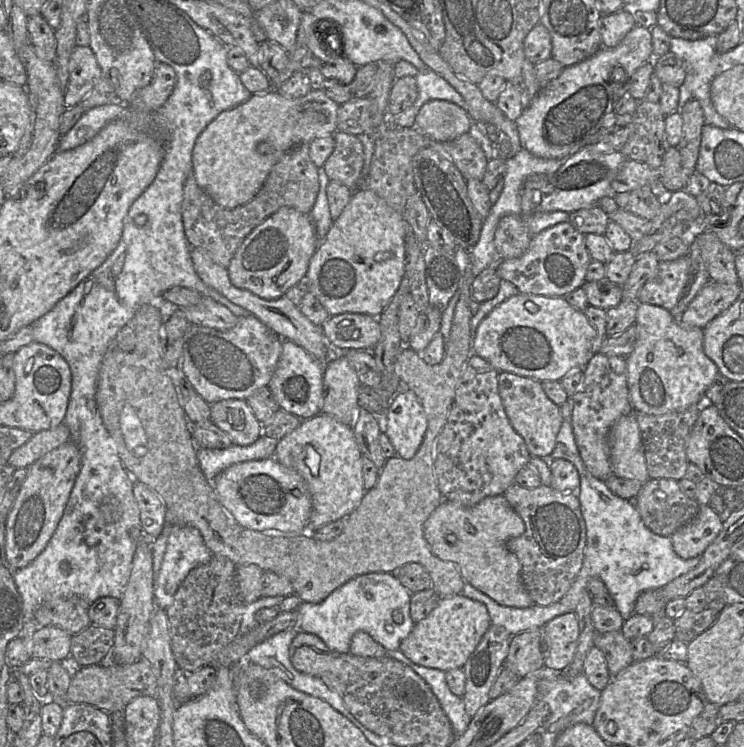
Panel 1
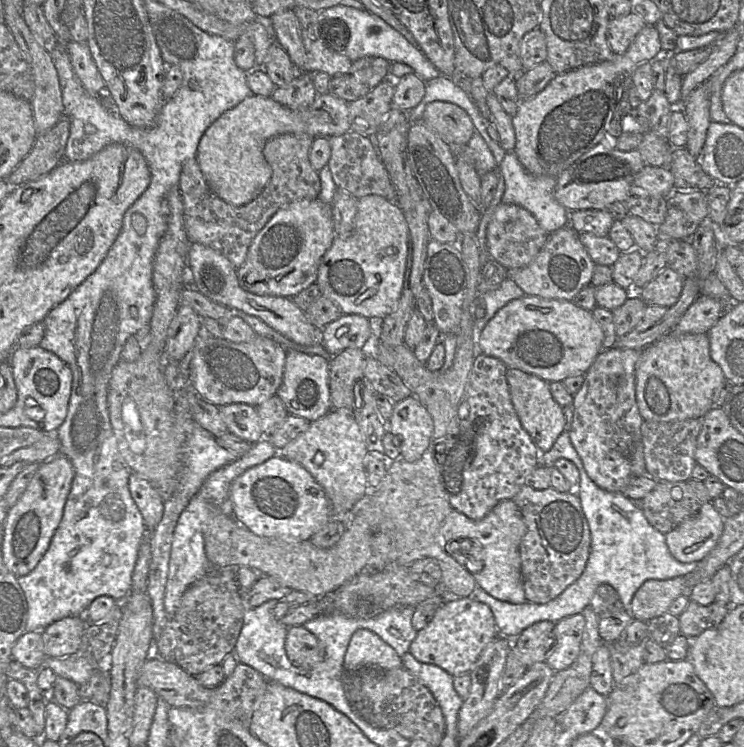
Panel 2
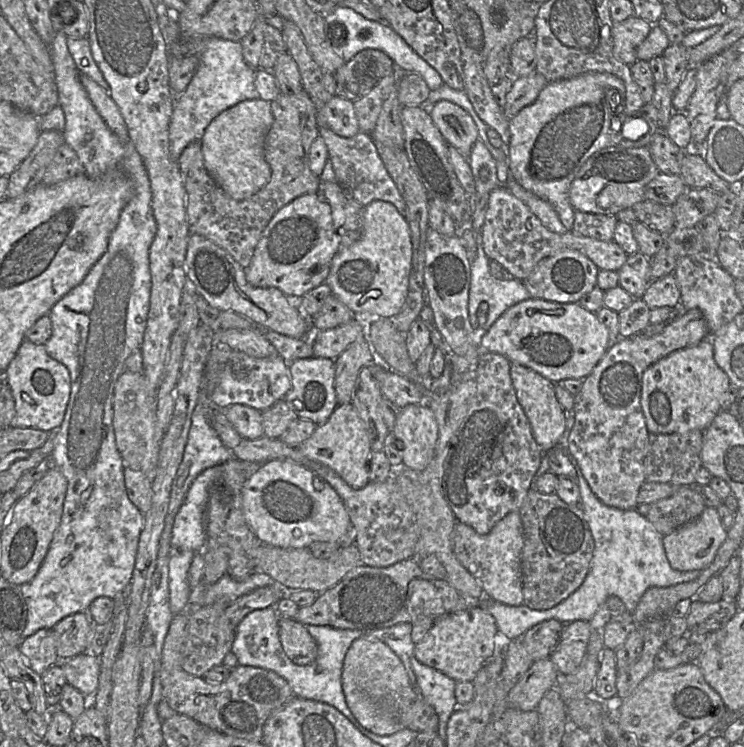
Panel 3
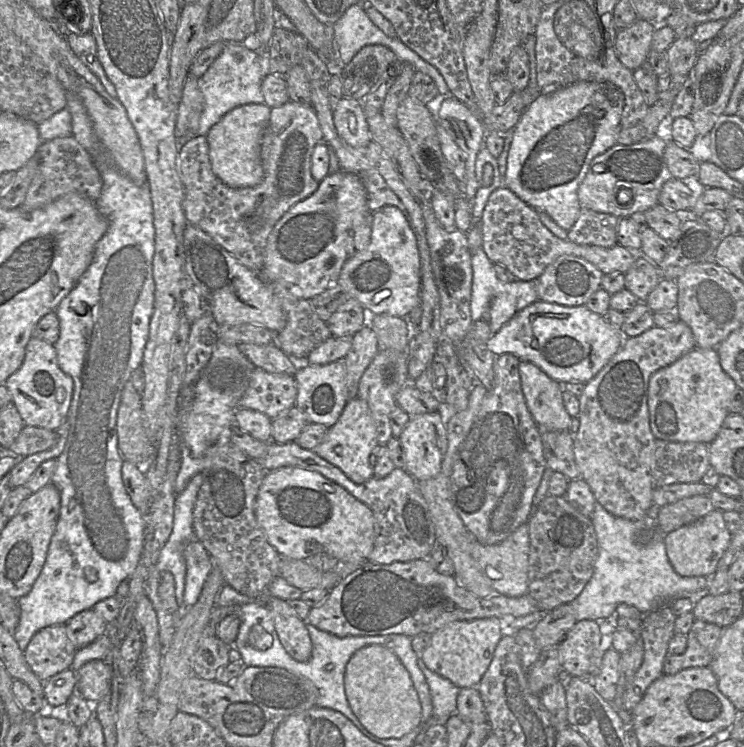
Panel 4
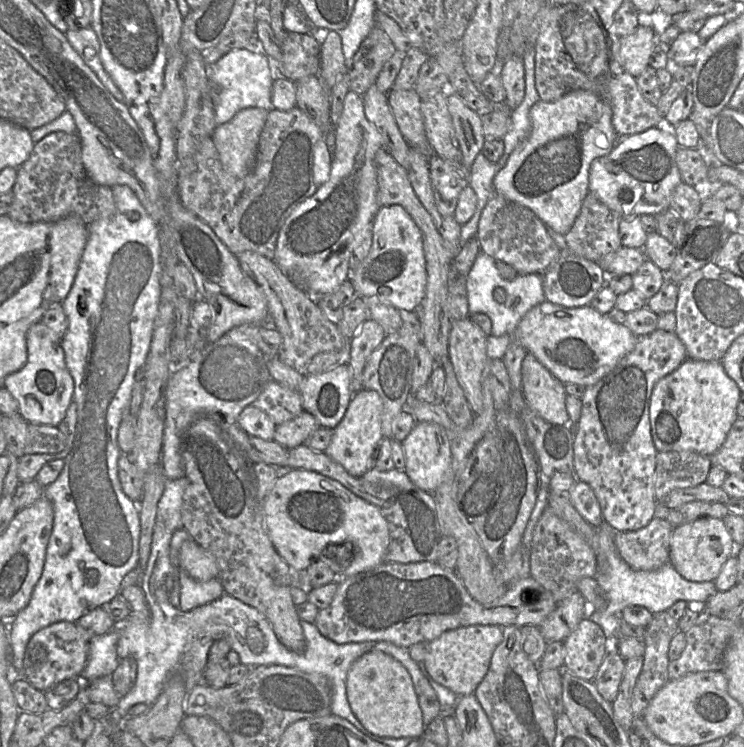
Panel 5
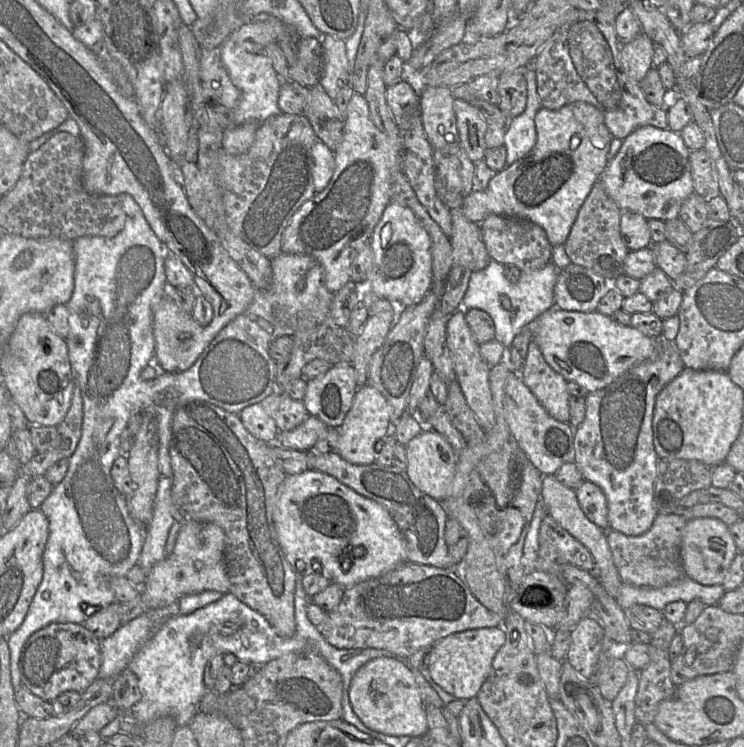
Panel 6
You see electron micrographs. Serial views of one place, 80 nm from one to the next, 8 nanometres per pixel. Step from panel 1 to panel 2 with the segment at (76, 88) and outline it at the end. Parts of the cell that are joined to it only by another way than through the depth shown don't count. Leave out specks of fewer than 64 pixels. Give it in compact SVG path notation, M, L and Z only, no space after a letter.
M87 42L66 43L73 69L84 88L92 95L101 95L106 90L102 78L90 52Z

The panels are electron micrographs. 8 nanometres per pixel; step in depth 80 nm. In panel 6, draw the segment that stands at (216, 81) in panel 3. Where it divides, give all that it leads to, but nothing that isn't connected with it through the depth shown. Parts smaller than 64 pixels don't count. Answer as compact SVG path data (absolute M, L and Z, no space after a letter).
M231 35L223 42L220 56L232 83L240 91L240 99L231 114L230 126L237 126L246 122L263 123L267 118L280 112L278 106L279 90L282 79L273 68L271 59L265 54L249 53L239 48Z

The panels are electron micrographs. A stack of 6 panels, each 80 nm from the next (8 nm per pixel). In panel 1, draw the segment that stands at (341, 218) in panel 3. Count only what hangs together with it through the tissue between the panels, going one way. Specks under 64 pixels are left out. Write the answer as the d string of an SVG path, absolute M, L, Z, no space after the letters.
M282 207L258 225L242 242L227 267L231 283L265 300L275 300L285 295L286 291L299 283L304 283L310 259L316 252L319 241L309 214L292 207Z

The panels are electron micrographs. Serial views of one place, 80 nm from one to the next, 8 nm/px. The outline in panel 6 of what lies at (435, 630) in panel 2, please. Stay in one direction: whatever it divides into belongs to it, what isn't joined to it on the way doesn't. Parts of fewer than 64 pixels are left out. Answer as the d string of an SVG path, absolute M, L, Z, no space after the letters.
M503 625L451 634L432 646L427 670L433 681L458 700L476 697L489 676L492 661L505 642Z

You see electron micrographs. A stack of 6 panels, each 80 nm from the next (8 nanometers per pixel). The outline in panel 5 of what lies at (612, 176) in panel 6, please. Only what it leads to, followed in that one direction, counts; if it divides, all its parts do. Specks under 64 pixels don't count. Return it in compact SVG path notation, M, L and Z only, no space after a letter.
M660 128L624 137L611 152L592 161L589 193L595 195L620 217L656 215L670 209L675 188L682 183L676 163L679 148L676 136Z

